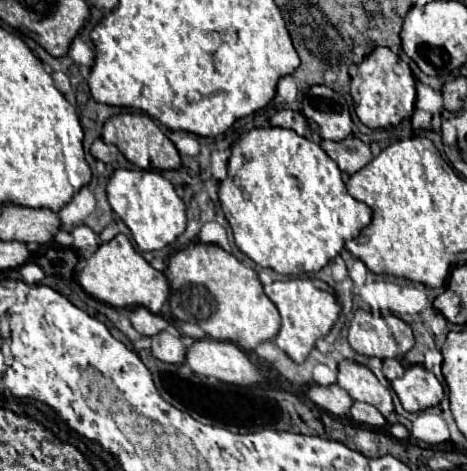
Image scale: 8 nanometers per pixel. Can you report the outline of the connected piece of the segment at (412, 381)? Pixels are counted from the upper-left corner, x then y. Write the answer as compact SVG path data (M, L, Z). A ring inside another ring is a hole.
M422 365L408 367L402 377L392 381L392 387L402 407L410 413L436 407L446 397L444 387L436 375L432 371L426 371Z

